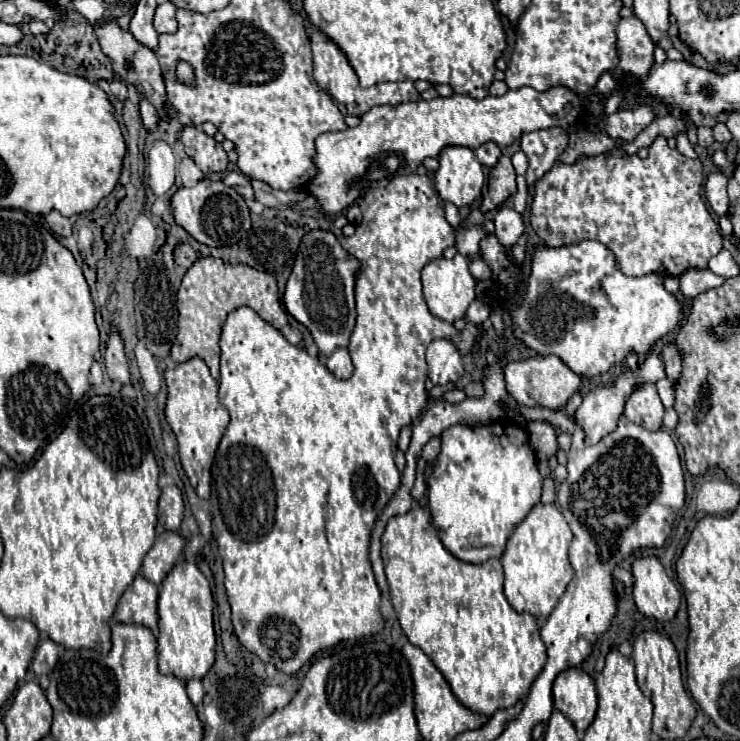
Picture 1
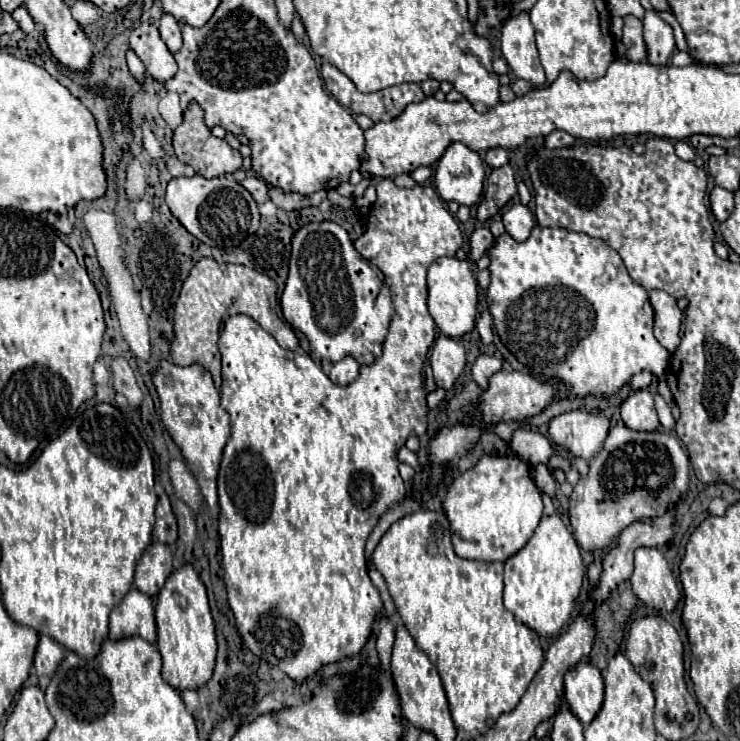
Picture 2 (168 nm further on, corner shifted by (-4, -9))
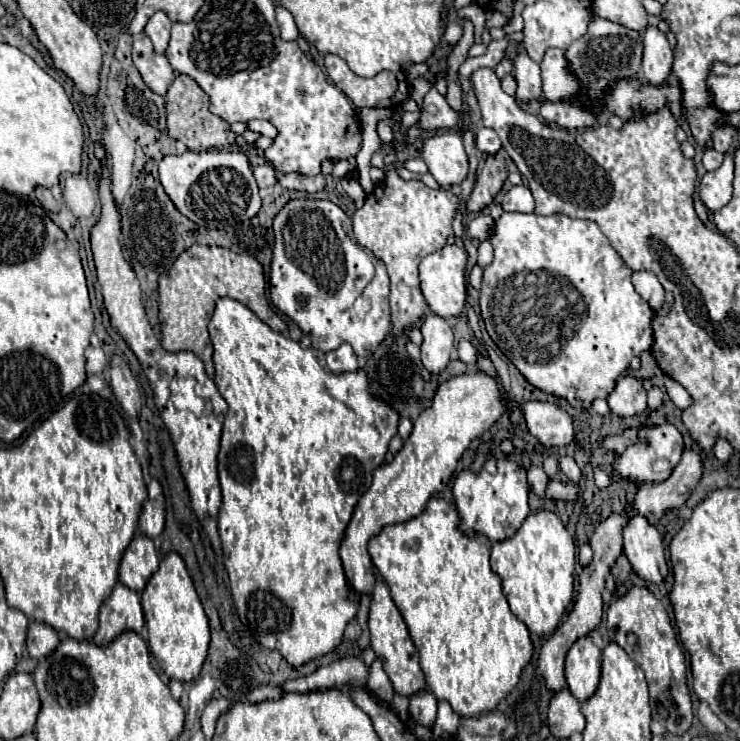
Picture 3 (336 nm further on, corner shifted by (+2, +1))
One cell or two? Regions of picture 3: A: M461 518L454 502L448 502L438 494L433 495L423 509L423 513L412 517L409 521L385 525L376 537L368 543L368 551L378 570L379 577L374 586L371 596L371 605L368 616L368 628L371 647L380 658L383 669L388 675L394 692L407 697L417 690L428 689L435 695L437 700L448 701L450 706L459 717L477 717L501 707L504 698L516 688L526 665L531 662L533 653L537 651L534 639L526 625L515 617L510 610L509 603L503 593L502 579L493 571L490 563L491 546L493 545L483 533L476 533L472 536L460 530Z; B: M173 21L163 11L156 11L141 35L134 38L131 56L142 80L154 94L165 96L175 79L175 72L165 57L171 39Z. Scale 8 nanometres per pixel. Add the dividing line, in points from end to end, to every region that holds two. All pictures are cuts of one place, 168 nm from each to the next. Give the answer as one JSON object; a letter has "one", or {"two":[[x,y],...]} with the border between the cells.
{"A":{"two":[[379,577],[389,588],[393,603],[407,626],[427,687]]},"B":{"two":[[142,33],[149,39],[152,48],[156,52],[164,54]]}}

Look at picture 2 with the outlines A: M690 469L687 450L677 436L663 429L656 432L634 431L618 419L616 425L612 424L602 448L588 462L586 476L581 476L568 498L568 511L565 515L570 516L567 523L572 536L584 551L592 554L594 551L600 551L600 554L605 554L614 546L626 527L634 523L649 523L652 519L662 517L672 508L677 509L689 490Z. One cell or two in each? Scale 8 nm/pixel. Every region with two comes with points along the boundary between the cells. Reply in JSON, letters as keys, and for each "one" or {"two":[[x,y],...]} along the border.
{"A":"one"}

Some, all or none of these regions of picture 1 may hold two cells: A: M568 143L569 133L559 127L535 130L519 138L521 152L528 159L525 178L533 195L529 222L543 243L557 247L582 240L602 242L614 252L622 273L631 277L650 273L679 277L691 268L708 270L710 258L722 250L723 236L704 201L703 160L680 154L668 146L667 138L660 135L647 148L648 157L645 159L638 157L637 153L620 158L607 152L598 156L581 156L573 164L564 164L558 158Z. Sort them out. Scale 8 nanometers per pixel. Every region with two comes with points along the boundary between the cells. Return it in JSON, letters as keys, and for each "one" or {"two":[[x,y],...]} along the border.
{"A":{"two":[[557,161],[543,174],[531,188]]}}

